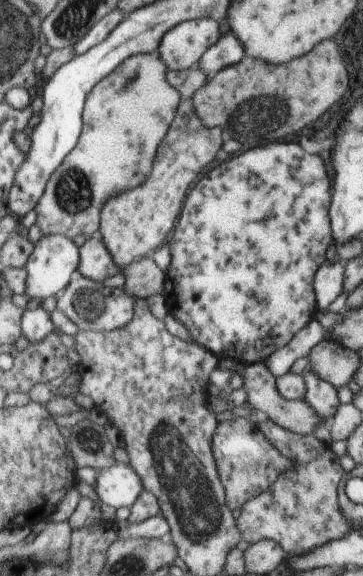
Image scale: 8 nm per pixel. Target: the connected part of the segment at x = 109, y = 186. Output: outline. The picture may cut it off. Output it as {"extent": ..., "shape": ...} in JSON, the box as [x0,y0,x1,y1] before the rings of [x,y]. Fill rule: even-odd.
{"extent":[36,51,183,239],"shape":[[[160,51],[139,54],[123,62],[110,77],[96,86],[88,97],[83,136],[79,145],[54,174],[47,193],[36,208],[36,224],[44,236],[60,233],[74,239],[85,234],[87,238],[92,238],[102,229],[103,212],[108,201],[143,185],[152,176],[159,148],[171,132],[183,104],[183,94],[171,83],[169,73],[168,63]]]}

